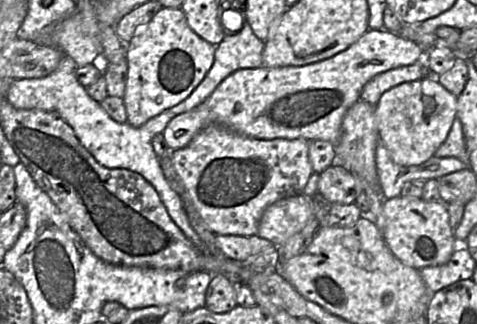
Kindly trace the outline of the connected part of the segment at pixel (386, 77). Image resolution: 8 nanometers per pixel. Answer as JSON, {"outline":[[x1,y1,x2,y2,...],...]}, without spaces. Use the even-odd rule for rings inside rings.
{"outline":[[425,56,412,65,401,66,382,72,369,80,362,89,361,99,375,106,382,94,404,82,420,80,425,77]]}

